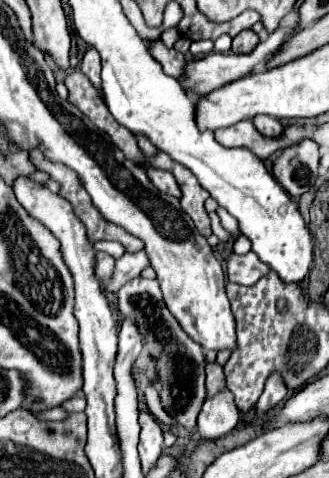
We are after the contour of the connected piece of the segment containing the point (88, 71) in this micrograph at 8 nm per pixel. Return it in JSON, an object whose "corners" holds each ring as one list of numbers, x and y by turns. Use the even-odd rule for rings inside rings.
{"corners":[[88,49,82,63,80,63,80,71,90,79,90,83,98,89,98,95,104,99,102,91,100,91,100,55,94,49]]}

